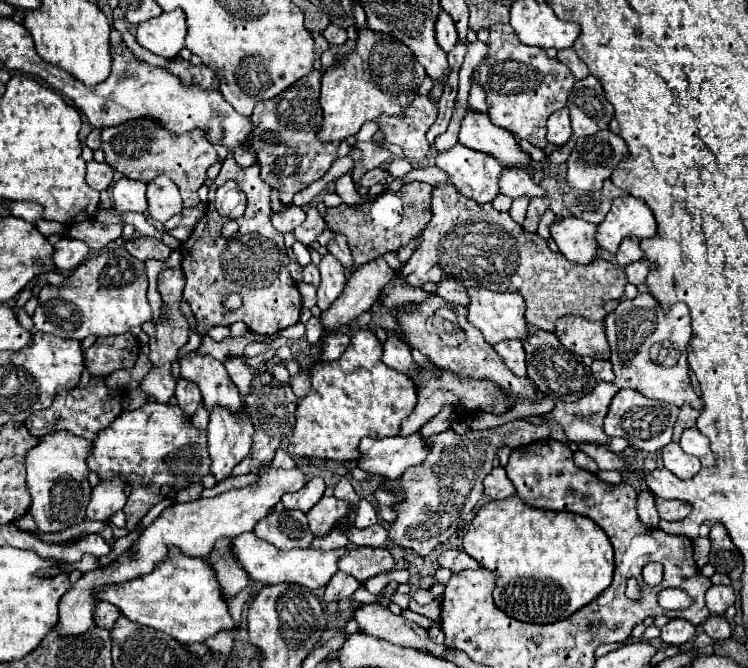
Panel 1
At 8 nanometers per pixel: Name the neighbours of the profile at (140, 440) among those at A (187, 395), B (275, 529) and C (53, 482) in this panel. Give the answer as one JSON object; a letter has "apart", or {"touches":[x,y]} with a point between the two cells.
{"A":{"touches":[182,413]},"B":"apart","C":{"touches":[87,456]}}

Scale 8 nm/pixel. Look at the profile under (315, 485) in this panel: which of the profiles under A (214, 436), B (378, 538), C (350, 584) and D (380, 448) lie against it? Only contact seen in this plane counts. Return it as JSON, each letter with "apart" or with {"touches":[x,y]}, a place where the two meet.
{"A":"apart","B":"apart","C":"apart","D":"apart"}

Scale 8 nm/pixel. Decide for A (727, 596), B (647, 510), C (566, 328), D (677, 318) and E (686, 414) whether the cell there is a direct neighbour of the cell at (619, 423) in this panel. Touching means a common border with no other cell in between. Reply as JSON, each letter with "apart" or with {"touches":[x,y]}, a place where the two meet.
{"A":"apart","B":"apart","C":"apart","D":{"touches":[650,398]},"E":{"touches":[674,424]}}

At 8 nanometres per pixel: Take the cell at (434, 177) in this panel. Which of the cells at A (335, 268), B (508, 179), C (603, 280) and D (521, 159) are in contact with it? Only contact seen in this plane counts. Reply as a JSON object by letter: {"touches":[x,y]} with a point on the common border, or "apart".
{"A":"apart","B":"apart","C":{"touches":[439,182]},"D":"apart"}

